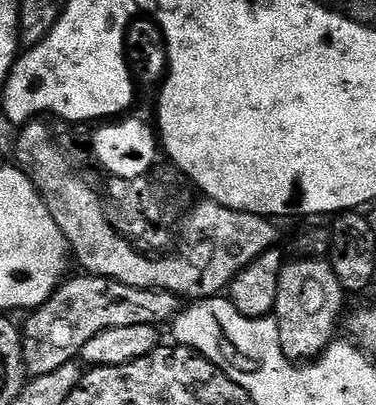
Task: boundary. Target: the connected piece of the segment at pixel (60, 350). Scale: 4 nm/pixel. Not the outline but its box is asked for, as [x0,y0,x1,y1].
[23,276,182,375]

